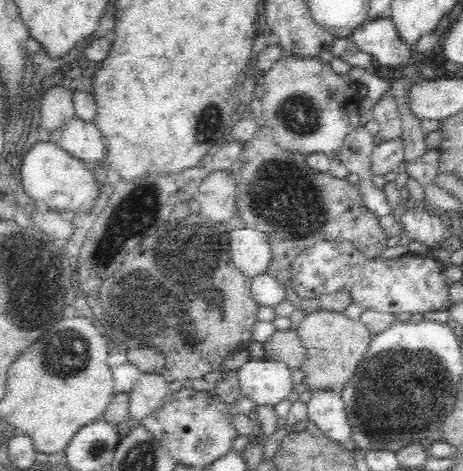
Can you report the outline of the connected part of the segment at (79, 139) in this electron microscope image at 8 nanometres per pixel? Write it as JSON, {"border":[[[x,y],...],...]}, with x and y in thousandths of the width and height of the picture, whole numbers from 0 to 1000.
{"border":[[[160,248],[134,274],[110,280],[108,299],[186,348],[227,346],[233,329],[233,293],[203,259]]]}

